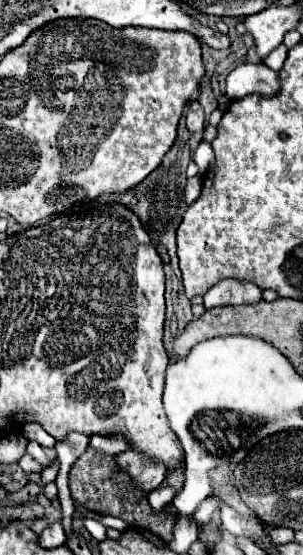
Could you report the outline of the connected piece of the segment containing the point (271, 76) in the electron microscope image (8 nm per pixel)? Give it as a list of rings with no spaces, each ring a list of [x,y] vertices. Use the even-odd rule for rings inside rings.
[[[241,64],[227,76],[227,98],[239,100],[249,94],[271,96],[281,88],[279,74],[265,64]]]

